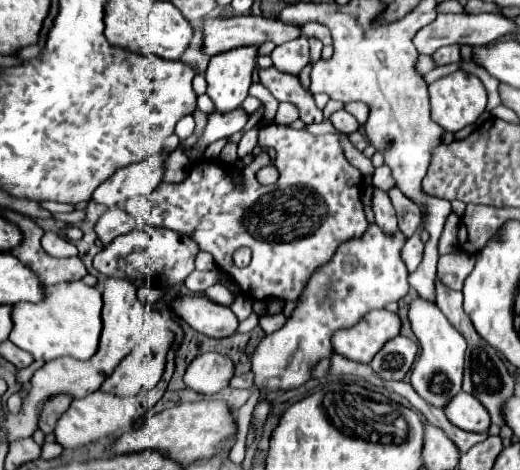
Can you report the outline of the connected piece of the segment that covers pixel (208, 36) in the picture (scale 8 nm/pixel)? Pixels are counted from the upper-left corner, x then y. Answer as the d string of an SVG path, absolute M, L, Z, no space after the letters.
M217 17L203 21L203 51L213 57L239 45L273 41L287 43L301 35L297 25L287 25L267 17Z

